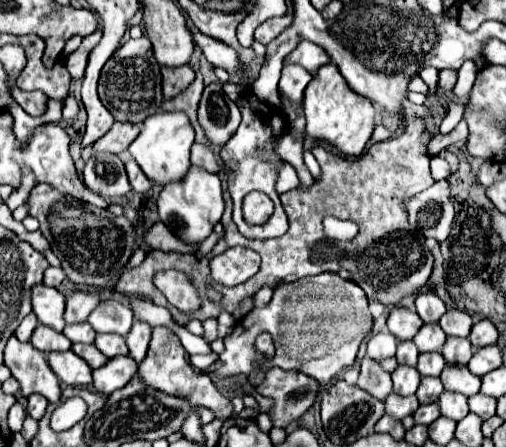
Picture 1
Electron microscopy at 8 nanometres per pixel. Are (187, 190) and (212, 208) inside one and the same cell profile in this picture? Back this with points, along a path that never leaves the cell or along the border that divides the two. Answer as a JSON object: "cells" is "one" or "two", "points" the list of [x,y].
{"cells":"one","points":[[200,197]]}

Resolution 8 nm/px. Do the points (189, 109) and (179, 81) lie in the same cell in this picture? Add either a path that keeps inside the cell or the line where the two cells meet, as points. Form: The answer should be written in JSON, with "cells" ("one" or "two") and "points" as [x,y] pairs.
{"cells":"two","points":[[165,100],[171,100],[172,98],[175,98],[176,96],[183,94],[190,87],[190,84],[195,80],[195,73]]}

